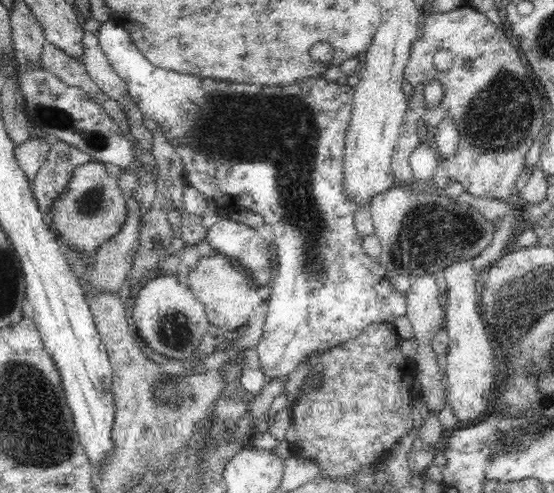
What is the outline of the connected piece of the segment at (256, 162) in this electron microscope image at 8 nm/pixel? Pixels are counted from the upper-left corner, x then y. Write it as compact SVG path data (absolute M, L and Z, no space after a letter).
M112 20L102 22L96 34L108 63L128 83L129 95L142 112L143 117L145 119L154 119L157 127L160 127L162 133L166 136L167 141L178 151L178 155L182 157L182 161L184 161L184 181L189 183L194 189L197 189L202 195L214 197L220 207L224 207L224 205L246 207L246 209L259 213L265 223L273 227L278 255L278 271L276 271L275 279L270 283L272 294L266 301L268 313L263 328L264 333L262 333L262 337L260 337L256 347L258 357L260 358L259 368L266 376L266 381L288 379L289 375L294 373L300 363L306 359L308 353L312 353L316 349L328 349L345 345L350 340L356 339L356 337L365 333L365 330L371 324L393 324L399 317L407 315L407 295L402 295L402 293L392 289L392 283L386 268L378 259L372 258L368 253L365 253L362 246L360 246L361 237L354 226L354 215L356 215L357 210L356 204L342 194L342 191L344 191L344 166L342 165L344 165L345 137L351 118L355 87L352 88L348 84L340 85L337 81L326 81L323 77L308 78L292 85L276 87L256 84L242 85L242 83L232 83L232 87L230 87L231 81L199 78L198 76L178 73L152 65L130 39L124 26Z

